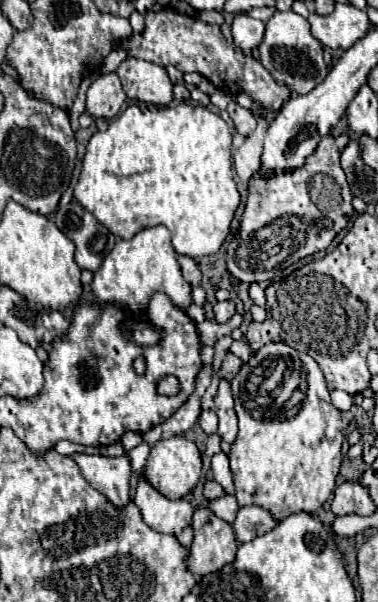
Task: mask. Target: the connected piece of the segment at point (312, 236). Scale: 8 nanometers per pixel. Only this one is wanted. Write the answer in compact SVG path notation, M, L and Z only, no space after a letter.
M347 134L333 138L325 136L321 138L319 146L311 156L307 156L303 168L295 168L295 172L279 172L279 176L261 176L261 172L255 172L249 180L249 198L247 206L241 218L239 234L229 242L227 246L227 270L231 276L235 276L241 282L247 284L271 284L279 282L289 274L289 266L297 264L301 258L313 256L321 250L327 250L333 242L333 238L349 224L349 218L353 216L351 206L351 190L347 184L347 176L339 164L339 150L347 144Z

